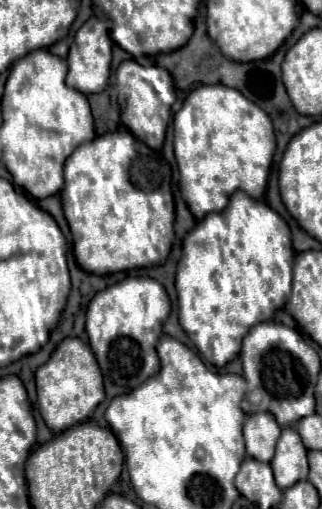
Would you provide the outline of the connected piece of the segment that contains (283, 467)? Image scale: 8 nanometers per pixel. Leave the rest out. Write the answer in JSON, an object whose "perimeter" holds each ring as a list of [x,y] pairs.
{"perimeter":[[[284,427],[282,435],[278,439],[276,455],[270,461],[270,467],[274,471],[274,479],[278,487],[284,491],[286,487],[292,487],[294,483],[306,479],[306,447],[300,439],[300,435],[292,427]]]}

